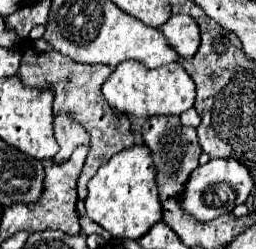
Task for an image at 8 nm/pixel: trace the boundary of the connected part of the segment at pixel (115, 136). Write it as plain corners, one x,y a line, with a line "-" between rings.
43,38
41,40
25,40
19,46
23,50
21,68
17,72
19,78
27,86
45,86
45,84
51,84
53,90
55,90
53,112
55,114
59,114
61,110
69,112
79,124
83,124
83,128
91,136
91,146
89,146
91,150
87,154
83,172
81,172
79,182
77,182
79,200
85,200
85,196
87,196
87,182
95,176
99,166
107,164
113,154
133,146
133,134
131,134
127,116
123,112
111,110
111,106
107,106
107,100
101,94
101,86
109,78
111,68
103,66
103,64
91,64
91,66
89,64
77,64
73,58
65,58
63,54
53,50

